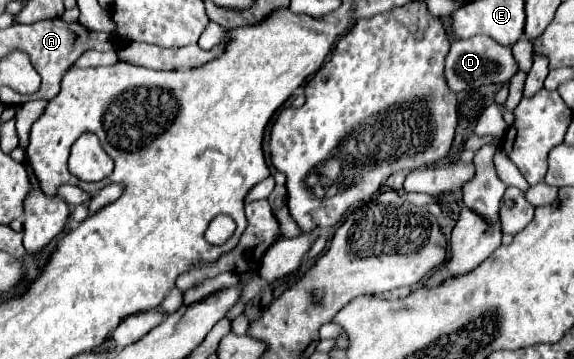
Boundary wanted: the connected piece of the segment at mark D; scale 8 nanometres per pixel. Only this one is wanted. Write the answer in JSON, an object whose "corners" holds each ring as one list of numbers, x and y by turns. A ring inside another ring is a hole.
{"corners":[[475,35,469,39,457,39,451,43,451,49,445,57,445,79,451,91,467,91,467,89,477,89,483,85,491,83,507,83,511,77,519,71,519,65,513,57,511,47,499,45,497,41,491,41,491,37,485,35]]}

